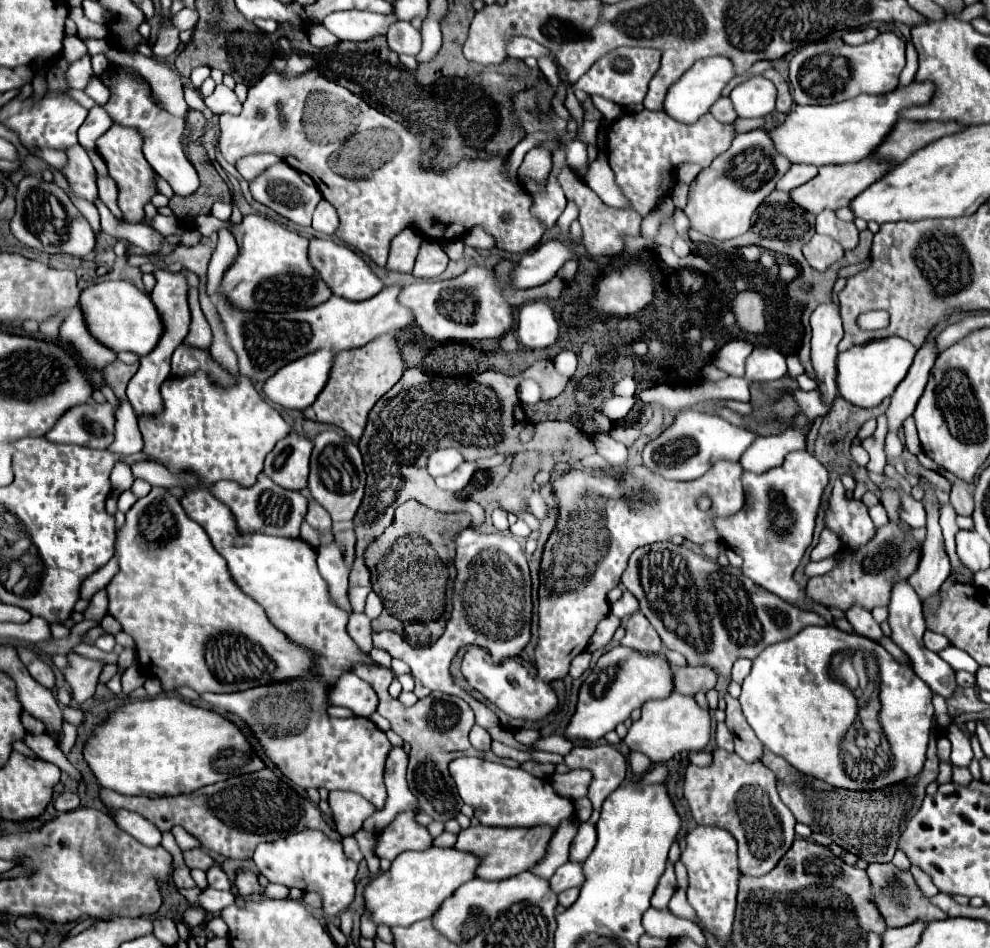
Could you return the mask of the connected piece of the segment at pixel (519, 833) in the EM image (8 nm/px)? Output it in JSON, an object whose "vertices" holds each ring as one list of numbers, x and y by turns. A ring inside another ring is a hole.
{"vertices":[[468,827,458,833,456,849,474,853,482,859,482,865,478,867,478,879,486,881,498,881,514,877,522,871,528,871,530,865,536,865,544,855,546,847,554,835,554,829,550,827,530,827,530,829,504,829,504,827]]}

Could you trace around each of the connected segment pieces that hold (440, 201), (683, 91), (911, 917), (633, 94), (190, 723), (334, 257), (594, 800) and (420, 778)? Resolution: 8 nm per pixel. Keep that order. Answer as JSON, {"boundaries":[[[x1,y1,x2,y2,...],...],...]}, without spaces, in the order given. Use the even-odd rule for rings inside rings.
{"boundaries":[[[311,69,302,74,302,77,290,81,278,73,268,73,266,77,262,77,256,85,248,89,248,99,244,101,244,109,240,115,220,115,218,145,224,159,232,165,240,157,252,153,274,153,296,171,310,175,324,199,330,201,338,211,340,227,336,231,336,237,358,249,360,253,368,255,378,267,386,265,390,241,408,225,422,231,422,235,426,235,428,239,448,241,464,235,474,227,484,227,494,235,496,247,508,253,530,251,540,243,540,233,546,231,546,225,538,221,530,211,532,195,526,193,520,183,510,181,508,171,504,171,504,157,492,157,488,161,462,159,456,167,450,167,446,171,428,171,422,167,422,147,418,137,414,137,404,125,364,103,342,85,326,81,317,69],[256,111,264,111,264,117,256,119],[280,111,286,115,286,127,278,121],[504,213,510,217,508,221,502,221]],[[706,57,702,61,696,61,692,65,690,71,686,71,678,83,674,83,666,95,664,101,664,111,682,121,682,123,694,123,698,121,698,117,702,117,706,111,710,111,710,105,714,105,714,101,718,101,722,97,724,87,728,85,728,81,734,77,734,65,728,57]],[[872,863,872,865,868,865,866,871,868,871,868,877,872,881,874,905,878,907,880,915,886,919,888,927,910,925,916,919,922,919,926,923,946,919,946,913,942,909,938,909,936,905,932,905,930,899,926,899,920,893,920,889,916,887,914,877,912,877,910,871,896,871,896,867,892,863]],[[620,47,604,55,600,61,596,61,588,73,584,73,572,89,584,89,588,95,600,95,606,97,622,107,642,103,648,91,648,83,654,77,654,73,660,67,660,51,656,49,644,49,644,47]],[[170,695,114,711,86,743,84,757,98,783,122,795,180,795,264,769,264,761,232,721]],[[312,239,310,241,310,263,318,269,318,273,328,283,328,287,334,291,334,295,346,297,350,301,368,299,384,287,382,279,368,267,368,263,360,255,356,255,350,247,334,243,334,241]],[[494,741,492,743,492,751,498,755,498,757,508,757,508,759,514,759,518,763,524,763,528,759,536,759,540,763,566,763,570,769,590,769,593,773,593,780,589,787,588,798,590,799,593,809,600,811,604,799,622,783,624,775,626,775,626,759,624,755,612,747,612,745,576,745,568,755,556,755,556,753,546,753,546,751,534,751,534,753,524,753,524,751,518,751,514,747,508,747,504,743,498,743]],[[356,665,352,669,360,679,370,683,378,695,378,713,386,717,404,743,410,745,410,763,408,763,408,785,414,793,420,809,428,813,434,821,456,819,462,807,462,799,458,797,456,785,448,773,450,761,456,757,464,757,472,753,472,745,468,741,468,733,474,725,474,711,470,705,454,695,446,693,430,693,424,699,418,699,412,707,404,707,398,699,392,699,388,693,392,671,382,665],[434,723,444,723,444,731,440,731]]]}

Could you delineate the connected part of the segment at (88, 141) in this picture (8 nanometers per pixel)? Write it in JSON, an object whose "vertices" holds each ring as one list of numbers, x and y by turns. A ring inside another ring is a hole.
{"vertices":[[96,105,94,109,90,109,84,125,78,129,78,143,82,147,94,149,96,147,96,139,102,137,110,127,112,127,112,119,104,113,104,107]]}

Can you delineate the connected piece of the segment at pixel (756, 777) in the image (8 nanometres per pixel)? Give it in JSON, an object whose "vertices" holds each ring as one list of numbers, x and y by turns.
{"vertices":[[724,749,714,751,714,761,708,767,696,767,690,765,686,771,686,783,684,783,684,797,690,805,692,817,698,825,714,825,720,829,726,829,734,835,738,841,738,867,742,875,754,875,762,877,778,865,782,855,790,849,794,841,794,825,798,823,792,815,792,811,782,803,776,791,776,775,766,769,762,763,746,763,736,753,728,753]]}

